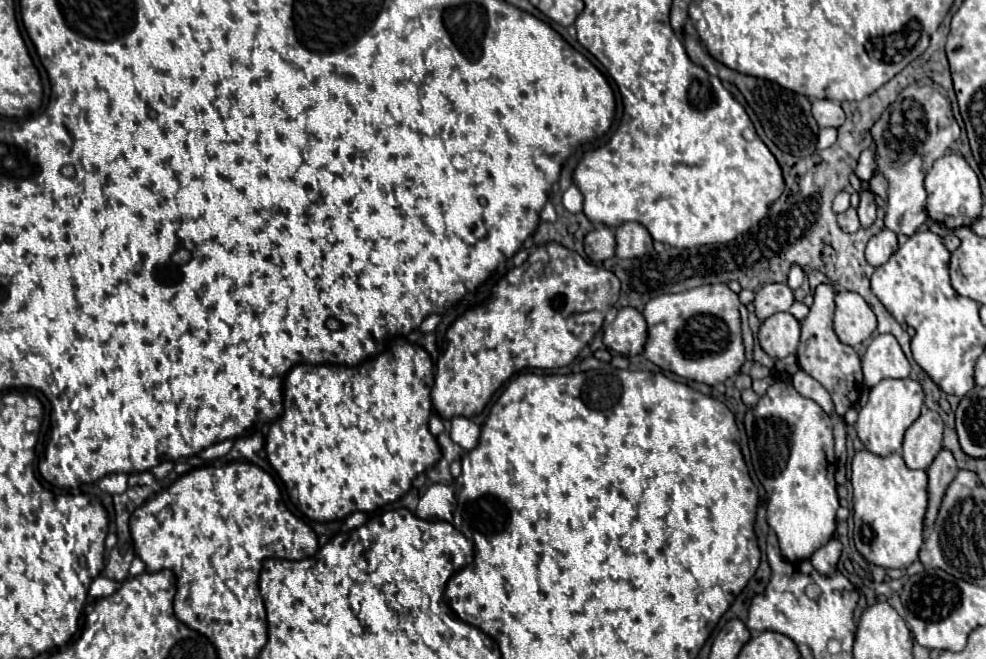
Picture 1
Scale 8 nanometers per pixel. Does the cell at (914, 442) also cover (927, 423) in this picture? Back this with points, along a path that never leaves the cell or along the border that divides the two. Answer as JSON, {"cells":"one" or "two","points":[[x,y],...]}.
{"cells":"one","points":[[916,429]]}

